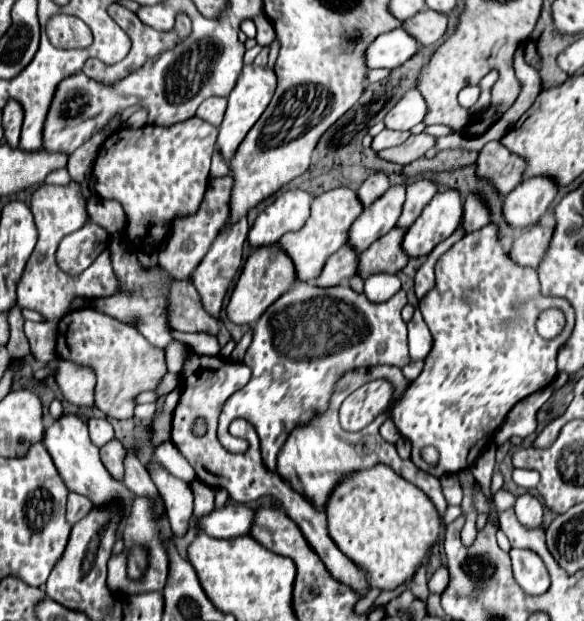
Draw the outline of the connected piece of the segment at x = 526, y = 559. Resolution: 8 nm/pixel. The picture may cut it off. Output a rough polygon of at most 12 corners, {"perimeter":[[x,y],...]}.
{"perimeter":[[510,549],[514,579],[526,593],[550,587],[536,551]]}

